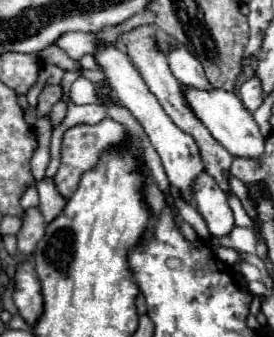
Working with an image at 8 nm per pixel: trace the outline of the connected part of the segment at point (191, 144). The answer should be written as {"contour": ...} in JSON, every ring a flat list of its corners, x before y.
{"contour":[[98,44,98,50,94,52,94,56,96,56,98,64,104,68,106,78,108,78,108,84,116,92,116,98,120,100,120,104,124,108,128,108,132,112,132,116,142,124,142,128,148,134,152,146,160,154,160,160,162,160,162,166,166,170,166,174,168,174,170,186,178,190,180,198,186,204,192,204,192,198,194,198,194,182,198,180,198,174,204,172,204,164,202,164,202,158,200,158,200,152,198,152,198,146,196,146,194,138,190,134,184,134,168,118,168,114,164,114,162,106,156,102,156,96,148,90,146,82,142,80,142,76,138,74,138,70,134,68,134,64,130,62,130,58,122,50,118,50,116,46,110,46,108,48,104,44]]}

